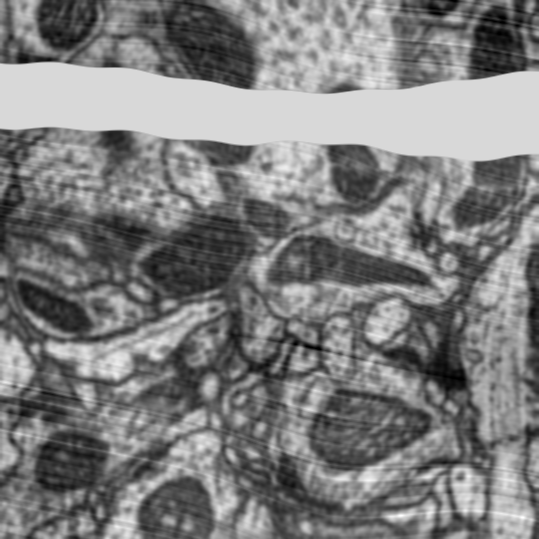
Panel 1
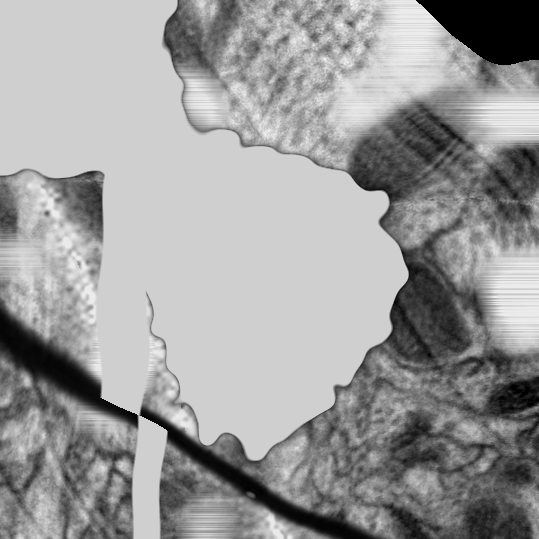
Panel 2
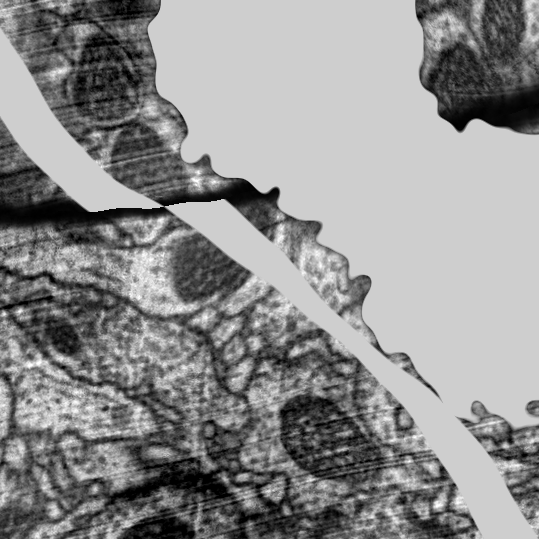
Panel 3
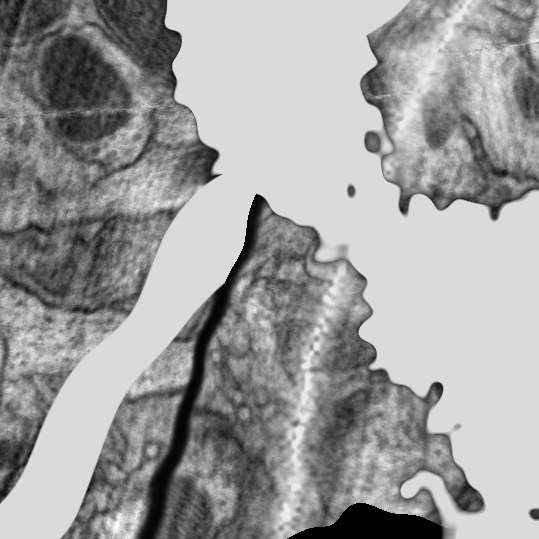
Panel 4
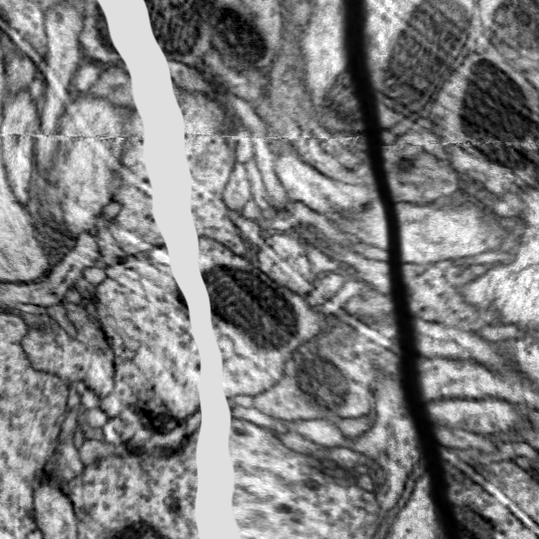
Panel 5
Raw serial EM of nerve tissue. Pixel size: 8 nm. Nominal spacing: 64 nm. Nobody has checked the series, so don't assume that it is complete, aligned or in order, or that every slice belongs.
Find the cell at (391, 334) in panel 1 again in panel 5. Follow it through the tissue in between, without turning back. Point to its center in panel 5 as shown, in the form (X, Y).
(280, 257)

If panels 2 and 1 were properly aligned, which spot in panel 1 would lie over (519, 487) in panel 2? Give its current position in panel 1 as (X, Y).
(50, 428)

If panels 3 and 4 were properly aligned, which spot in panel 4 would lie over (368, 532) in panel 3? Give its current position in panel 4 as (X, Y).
(393, 422)

